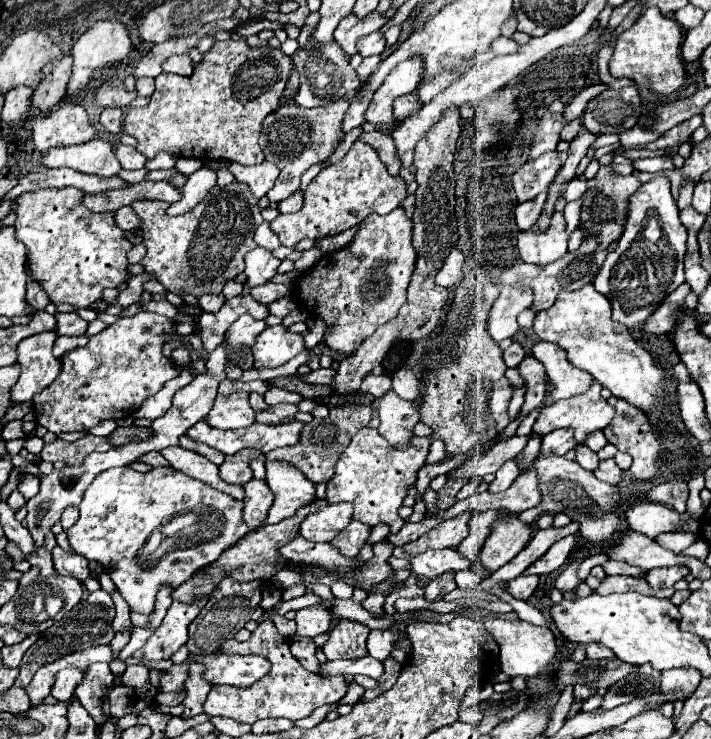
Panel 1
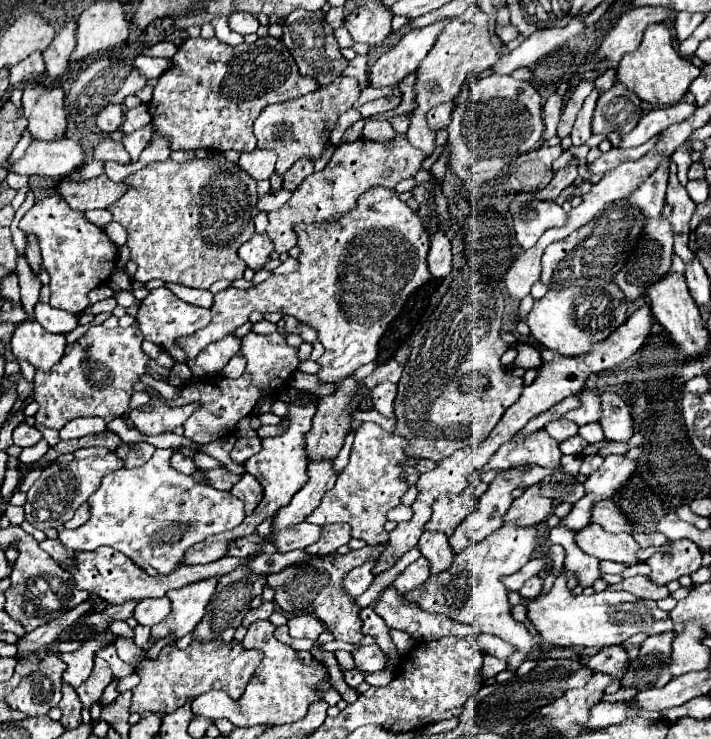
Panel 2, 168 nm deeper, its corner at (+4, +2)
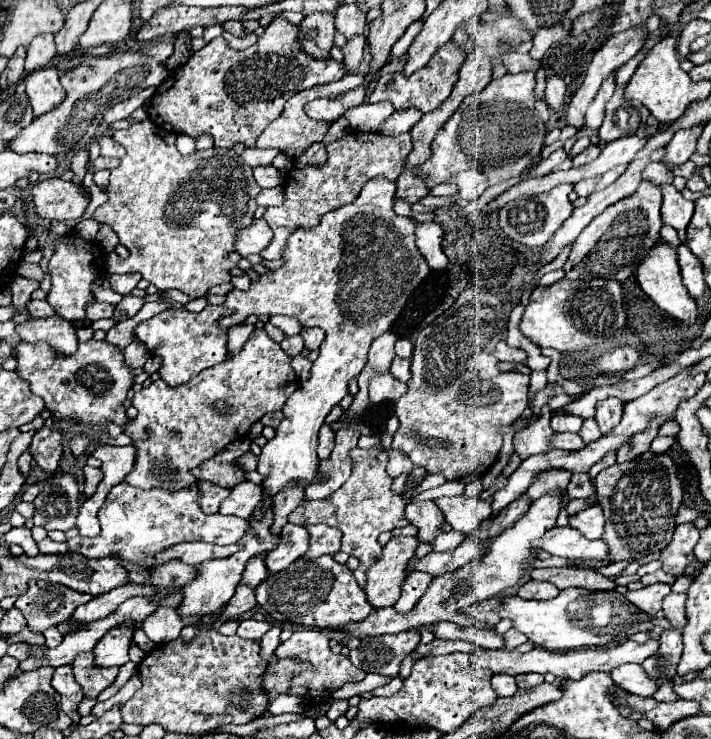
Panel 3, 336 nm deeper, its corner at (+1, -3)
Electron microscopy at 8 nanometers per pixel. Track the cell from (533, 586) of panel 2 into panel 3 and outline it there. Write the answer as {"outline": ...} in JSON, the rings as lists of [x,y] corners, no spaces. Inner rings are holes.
{"outline":[[[526,581],[518,589],[518,595],[522,599],[554,599],[558,593],[558,587],[546,581]]]}

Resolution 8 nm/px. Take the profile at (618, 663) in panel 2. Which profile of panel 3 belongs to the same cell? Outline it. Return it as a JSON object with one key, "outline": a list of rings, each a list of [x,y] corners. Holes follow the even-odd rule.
{"outline":[[[628,663],[628,665],[620,665],[620,667],[612,669],[612,681],[618,687],[622,687],[634,695],[640,695],[640,697],[652,697],[658,689],[658,685],[654,681],[650,681],[646,671],[636,663]]]}

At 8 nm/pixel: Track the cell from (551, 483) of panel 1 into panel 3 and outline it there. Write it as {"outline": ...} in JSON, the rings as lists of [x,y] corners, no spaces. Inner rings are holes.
{"outline":[[[542,407],[538,419],[534,423],[530,423],[530,427],[518,431],[518,435],[514,435],[514,451],[526,459],[528,455],[536,455],[536,453],[546,453],[550,447],[548,439],[554,433],[550,429],[550,407]]]}

